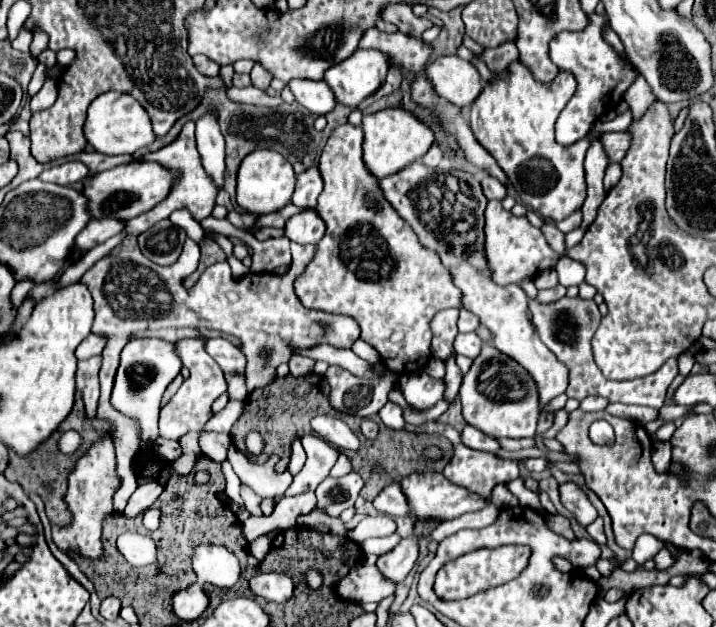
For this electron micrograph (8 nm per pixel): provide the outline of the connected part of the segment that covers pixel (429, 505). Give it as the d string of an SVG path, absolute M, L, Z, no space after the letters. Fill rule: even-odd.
M432 471L408 475L406 479L402 479L402 489L410 503L410 515L420 519L434 517L440 521L448 521L470 511L480 511L488 505L486 499L474 495L472 491L466 491L466 487L458 487L456 483L450 483L450 479L446 479L442 473L432 473Z

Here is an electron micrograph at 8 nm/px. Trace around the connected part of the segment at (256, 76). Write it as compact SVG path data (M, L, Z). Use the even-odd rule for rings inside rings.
M254 65L254 69L252 69L252 85L256 85L258 89L266 89L266 87L270 87L270 81L272 81L272 75L262 67L262 65Z

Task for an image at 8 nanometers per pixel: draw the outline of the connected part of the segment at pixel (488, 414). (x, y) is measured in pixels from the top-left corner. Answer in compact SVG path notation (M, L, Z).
M484 345L482 353L474 359L470 371L464 375L460 387L464 419L490 437L534 437L536 421L540 415L538 391L532 377L510 357L494 347Z

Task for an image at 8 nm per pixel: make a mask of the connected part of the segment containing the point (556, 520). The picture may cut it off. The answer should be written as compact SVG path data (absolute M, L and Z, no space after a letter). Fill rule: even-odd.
M546 515L546 525L548 525L554 533L558 533L558 535L562 535L562 537L566 537L566 539L574 539L570 521L568 521L566 517L562 517L562 515Z

